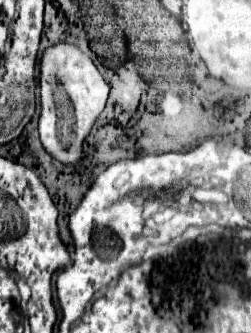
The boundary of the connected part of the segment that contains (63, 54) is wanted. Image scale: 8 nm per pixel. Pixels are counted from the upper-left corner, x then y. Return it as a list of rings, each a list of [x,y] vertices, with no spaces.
[[[54,44],[40,58],[40,102],[42,114],[38,122],[44,148],[60,162],[74,164],[82,156],[82,142],[88,136],[94,120],[104,110],[110,86],[94,66],[92,58],[74,44]]]

